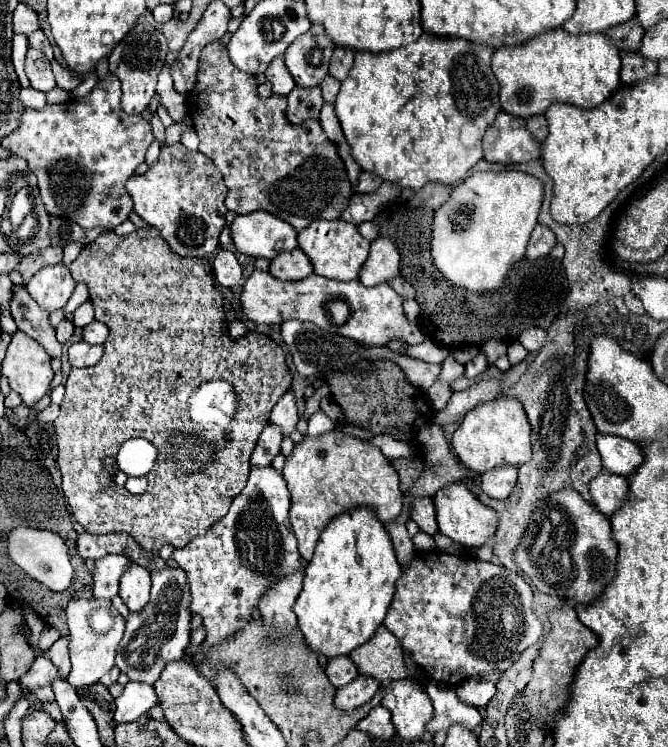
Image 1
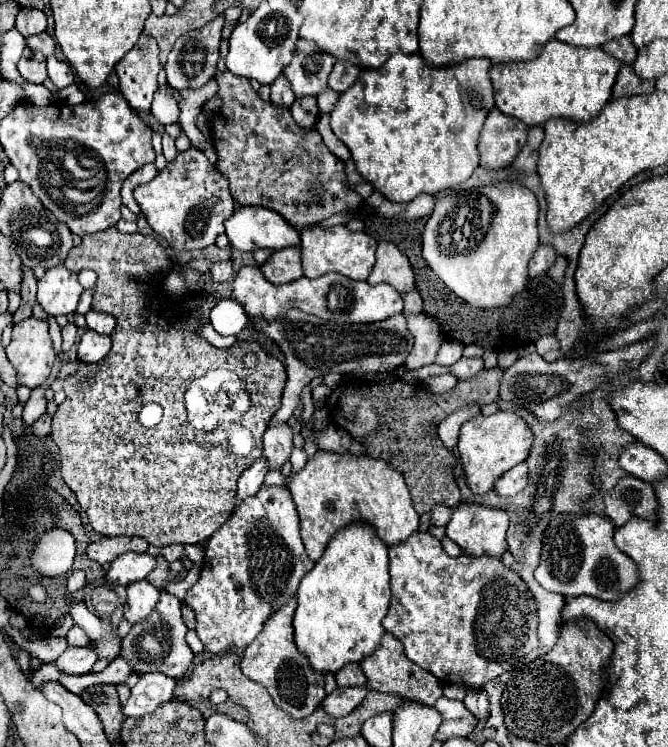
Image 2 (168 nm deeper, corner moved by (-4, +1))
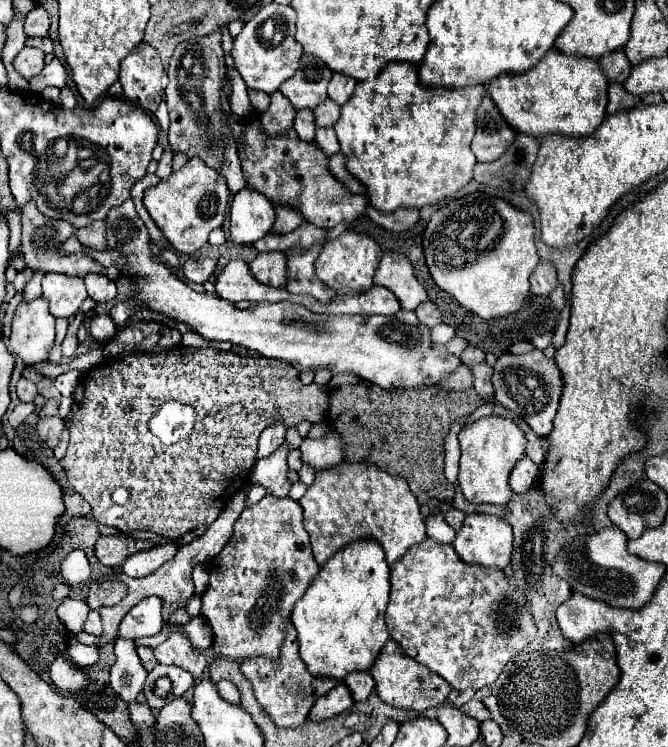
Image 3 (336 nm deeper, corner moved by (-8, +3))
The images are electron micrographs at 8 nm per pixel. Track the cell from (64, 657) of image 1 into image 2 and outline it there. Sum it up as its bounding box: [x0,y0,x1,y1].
[67,626,89,648]

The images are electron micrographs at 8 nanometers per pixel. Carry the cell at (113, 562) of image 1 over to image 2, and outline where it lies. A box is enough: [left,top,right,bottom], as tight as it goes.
[107,552,155,586]

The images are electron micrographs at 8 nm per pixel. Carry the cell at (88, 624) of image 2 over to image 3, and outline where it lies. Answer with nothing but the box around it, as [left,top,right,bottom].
[57,598,89,634]

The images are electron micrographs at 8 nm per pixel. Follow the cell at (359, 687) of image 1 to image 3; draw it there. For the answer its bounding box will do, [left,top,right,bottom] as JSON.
[309,684,353,722]

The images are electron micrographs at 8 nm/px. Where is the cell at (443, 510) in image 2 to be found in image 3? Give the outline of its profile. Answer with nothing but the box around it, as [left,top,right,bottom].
[445,510,465,530]

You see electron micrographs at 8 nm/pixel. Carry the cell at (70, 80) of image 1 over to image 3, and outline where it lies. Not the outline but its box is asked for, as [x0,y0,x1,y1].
[27,58,67,94]

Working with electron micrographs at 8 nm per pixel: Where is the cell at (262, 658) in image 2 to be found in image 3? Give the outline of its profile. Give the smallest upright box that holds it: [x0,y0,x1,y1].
[239,624,339,728]

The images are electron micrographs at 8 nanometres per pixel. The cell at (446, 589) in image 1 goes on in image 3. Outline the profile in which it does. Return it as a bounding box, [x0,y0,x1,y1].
[385,538,537,692]

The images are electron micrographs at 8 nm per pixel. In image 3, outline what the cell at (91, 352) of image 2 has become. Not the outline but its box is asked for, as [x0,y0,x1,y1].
[89,314,117,344]

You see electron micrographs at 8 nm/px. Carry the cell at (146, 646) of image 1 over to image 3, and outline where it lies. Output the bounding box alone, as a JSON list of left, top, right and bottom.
[155,624,209,678]

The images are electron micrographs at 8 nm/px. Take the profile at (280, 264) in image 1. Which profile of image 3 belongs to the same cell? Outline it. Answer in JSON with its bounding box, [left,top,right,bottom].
[249,252,285,286]

